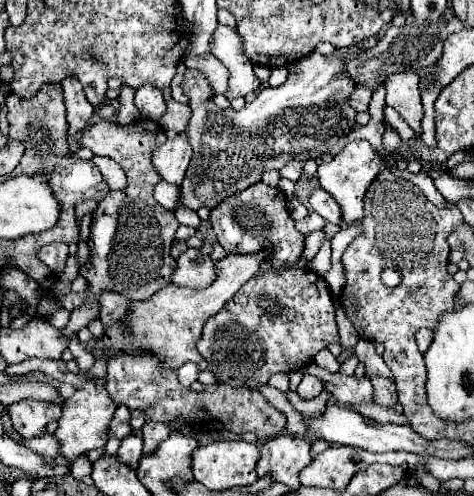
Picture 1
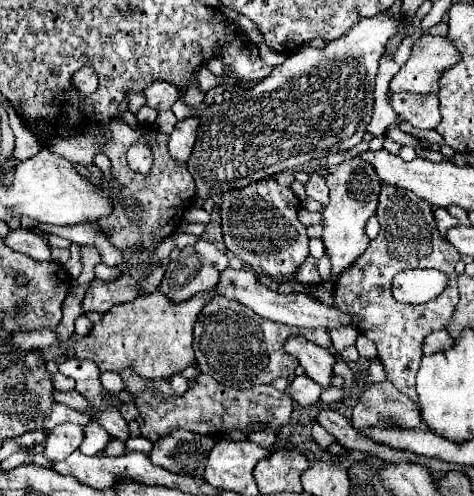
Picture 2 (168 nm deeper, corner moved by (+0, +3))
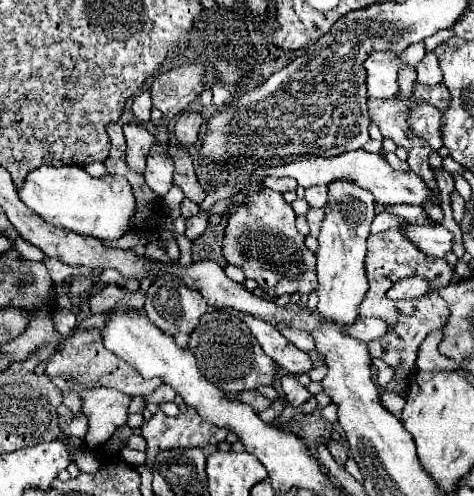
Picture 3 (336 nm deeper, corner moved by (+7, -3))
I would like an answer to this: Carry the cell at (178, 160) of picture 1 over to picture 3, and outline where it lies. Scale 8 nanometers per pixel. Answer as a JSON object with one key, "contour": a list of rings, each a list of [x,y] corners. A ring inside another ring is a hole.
{"contour":[[[184,112],[178,118],[176,126],[174,126],[174,136],[176,136],[178,144],[184,146],[184,148],[190,148],[198,140],[200,126],[202,126],[202,116],[200,114],[196,114],[196,112]]]}

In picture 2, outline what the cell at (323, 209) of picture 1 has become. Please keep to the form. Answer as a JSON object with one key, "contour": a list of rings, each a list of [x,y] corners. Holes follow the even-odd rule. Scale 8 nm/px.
{"contour":[[[311,174],[309,176],[309,182],[305,184],[305,190],[307,190],[307,196],[317,200],[321,206],[327,206],[327,200],[329,200],[329,188],[325,184],[325,180],[321,176],[315,176]]]}

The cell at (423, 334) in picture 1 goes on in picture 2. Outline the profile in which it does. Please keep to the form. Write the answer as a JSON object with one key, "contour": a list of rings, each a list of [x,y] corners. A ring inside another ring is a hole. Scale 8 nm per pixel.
{"contour":[[[439,330],[439,332],[433,332],[425,338],[423,352],[429,356],[429,354],[437,354],[441,350],[449,350],[449,346],[453,346],[453,338],[449,336],[447,330]]]}

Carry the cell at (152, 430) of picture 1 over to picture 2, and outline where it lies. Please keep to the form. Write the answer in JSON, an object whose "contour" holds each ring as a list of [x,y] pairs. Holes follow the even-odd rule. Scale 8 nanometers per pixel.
{"contour":[[[175,430],[171,432],[171,436],[159,440],[159,444],[153,444],[149,458],[155,466],[161,466],[175,474],[203,480],[207,456],[215,444],[217,436],[203,436],[187,430]]]}

